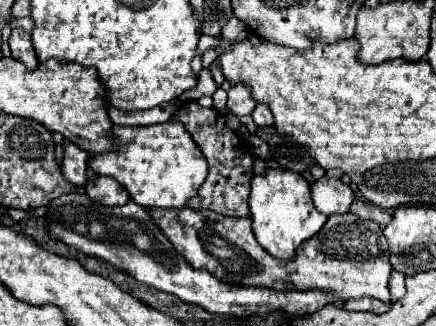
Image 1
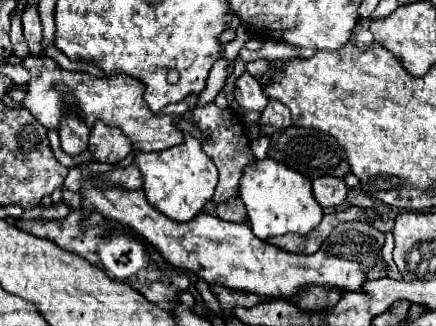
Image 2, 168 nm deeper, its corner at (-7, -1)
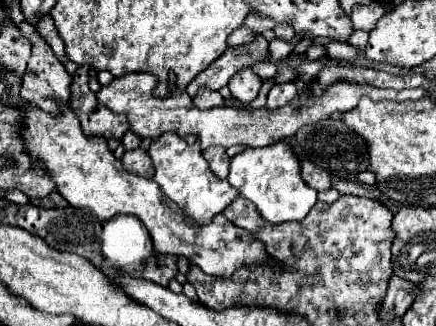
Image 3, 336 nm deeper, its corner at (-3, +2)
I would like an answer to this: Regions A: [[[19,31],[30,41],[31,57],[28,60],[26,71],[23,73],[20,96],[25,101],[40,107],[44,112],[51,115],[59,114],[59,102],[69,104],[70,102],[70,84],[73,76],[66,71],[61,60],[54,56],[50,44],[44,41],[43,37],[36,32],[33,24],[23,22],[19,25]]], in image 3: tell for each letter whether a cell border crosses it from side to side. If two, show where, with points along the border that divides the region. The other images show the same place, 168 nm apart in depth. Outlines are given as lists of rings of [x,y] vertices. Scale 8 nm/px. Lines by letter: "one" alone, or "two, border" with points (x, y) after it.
A: one

